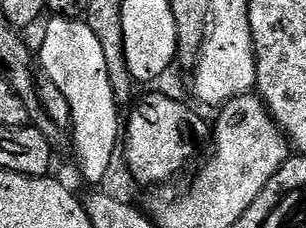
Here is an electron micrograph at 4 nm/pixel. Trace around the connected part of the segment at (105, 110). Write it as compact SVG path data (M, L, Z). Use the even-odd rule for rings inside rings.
M57 16L49 19L51 22L46 26L46 35L42 38L42 62L40 58L40 70L45 77L52 80L52 84L56 84L56 88L60 88L60 92L64 92L64 96L68 100L68 108L72 108L72 146L74 142L74 154L78 157L78 170L82 173L82 178L86 182L102 182L110 174L110 165L114 162L114 153L118 150L118 110L119 103L114 100L112 92L112 80L108 80L108 63L104 61L104 51L100 49L100 40L96 40L96 32L92 32L92 28L84 20L76 18L59 18Z

